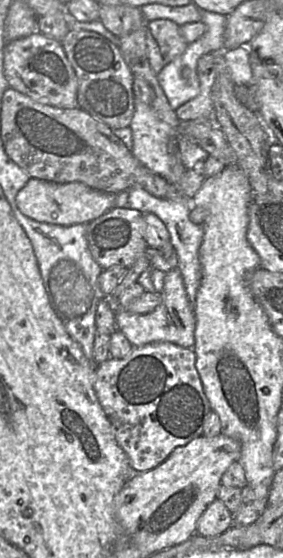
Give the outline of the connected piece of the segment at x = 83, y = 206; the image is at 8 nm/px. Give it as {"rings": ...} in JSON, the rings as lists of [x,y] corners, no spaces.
{"rings":[[[31,178],[17,193],[20,211],[35,221],[61,226],[88,224],[114,208],[116,194],[92,189],[80,182],[54,183]]]}

